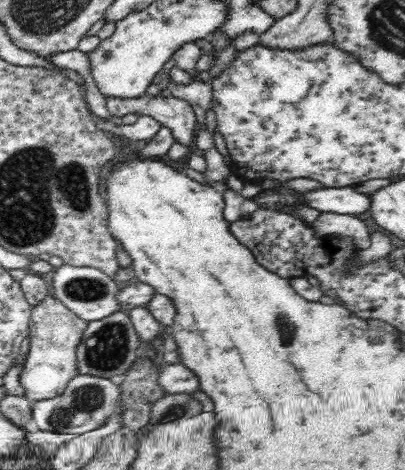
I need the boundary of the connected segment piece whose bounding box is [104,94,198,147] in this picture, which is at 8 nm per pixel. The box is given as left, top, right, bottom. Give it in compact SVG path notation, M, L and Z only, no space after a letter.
M144 95L140 98L106 98L108 110L115 116L126 114L148 115L166 126L175 142L190 146L196 138L196 113L192 105L181 98Z

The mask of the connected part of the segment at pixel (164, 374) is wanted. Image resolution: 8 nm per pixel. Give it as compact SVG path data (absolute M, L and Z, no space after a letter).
M167 363L162 367L158 383L168 395L194 393L200 389L200 381L198 381L196 373L180 363Z

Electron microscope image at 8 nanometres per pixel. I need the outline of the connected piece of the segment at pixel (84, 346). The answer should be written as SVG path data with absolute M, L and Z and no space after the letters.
M122 310L114 313L103 320L87 324L82 342L78 344L75 352L76 365L80 374L118 380L138 359L136 350L140 346L140 340L130 321L130 316Z

